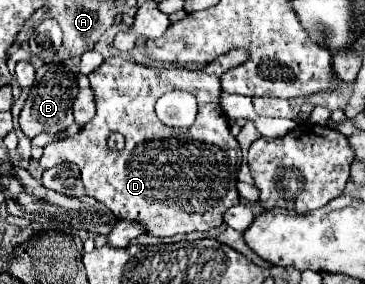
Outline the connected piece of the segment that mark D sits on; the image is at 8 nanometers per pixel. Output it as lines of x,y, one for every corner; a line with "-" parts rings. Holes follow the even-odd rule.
245,49
229,51
215,61
211,61
205,69
189,71
183,67
167,67
155,69
147,65
139,65
135,61
123,57
109,57
89,73
89,83
97,103
97,115
83,127
79,133
67,141
49,143
39,159
43,169
55,167
63,163
75,163
81,169
81,179
87,189
87,195
105,203
113,215
121,219
137,219
147,225
149,235
165,237
177,233
193,233
193,231
209,231
223,223
223,213
239,203
237,193
237,139
229,131
229,121
223,115
217,97
221,93
221,75
241,63
245,63
249,53
-
165,91
189,91
197,97
199,113
191,127
187,129
171,129
163,125
155,115
155,99
159,99
-
111,133
121,133
125,137
123,151
107,151
107,139

